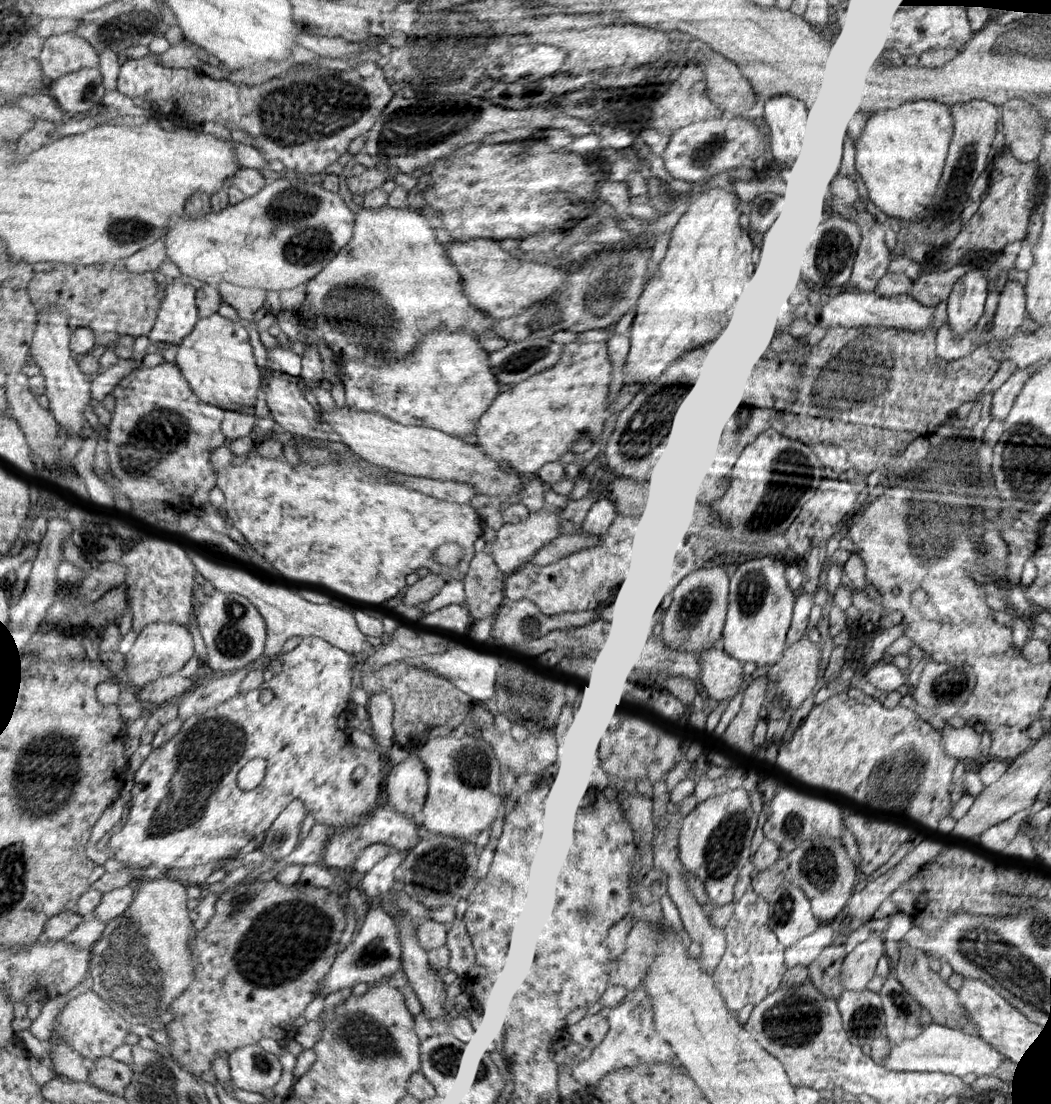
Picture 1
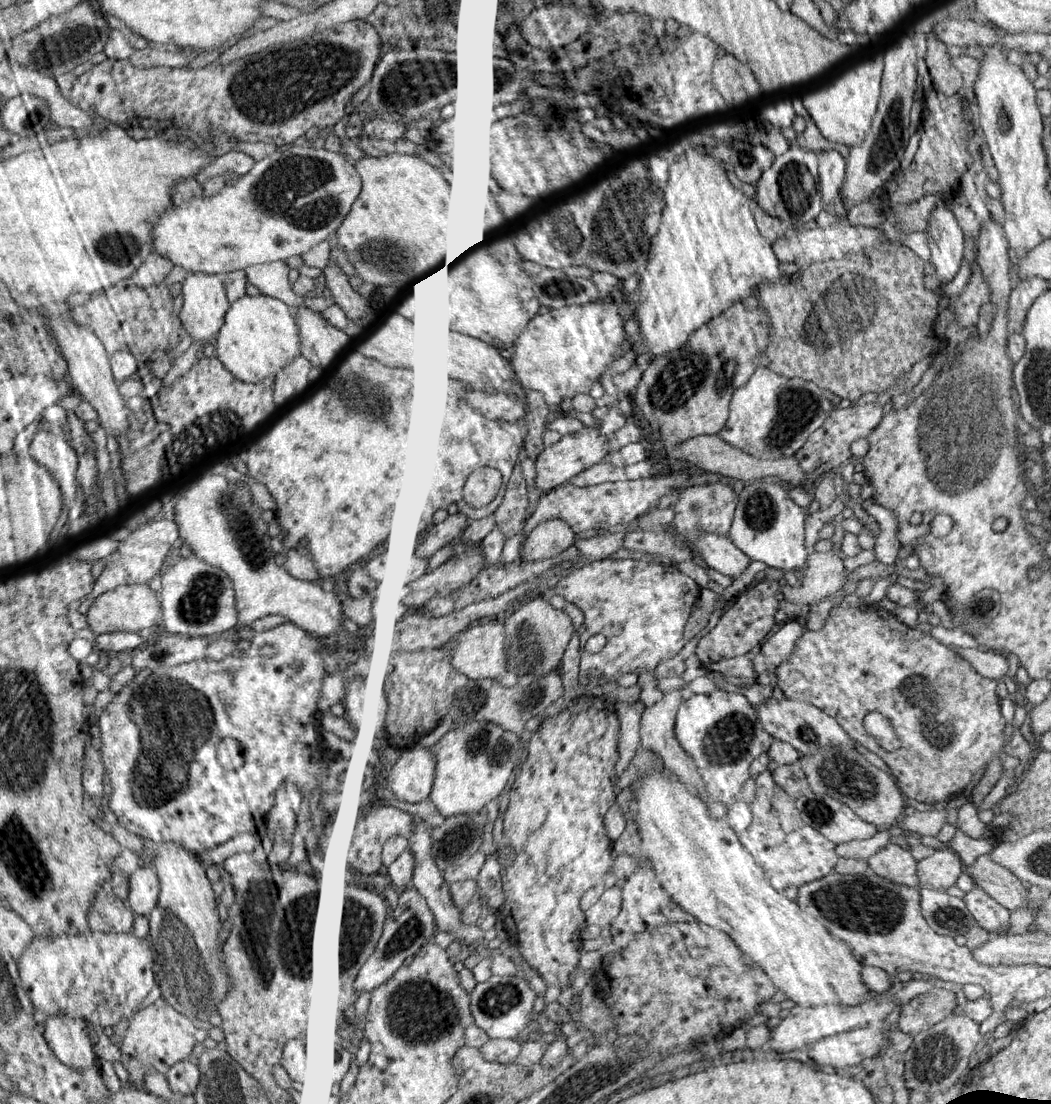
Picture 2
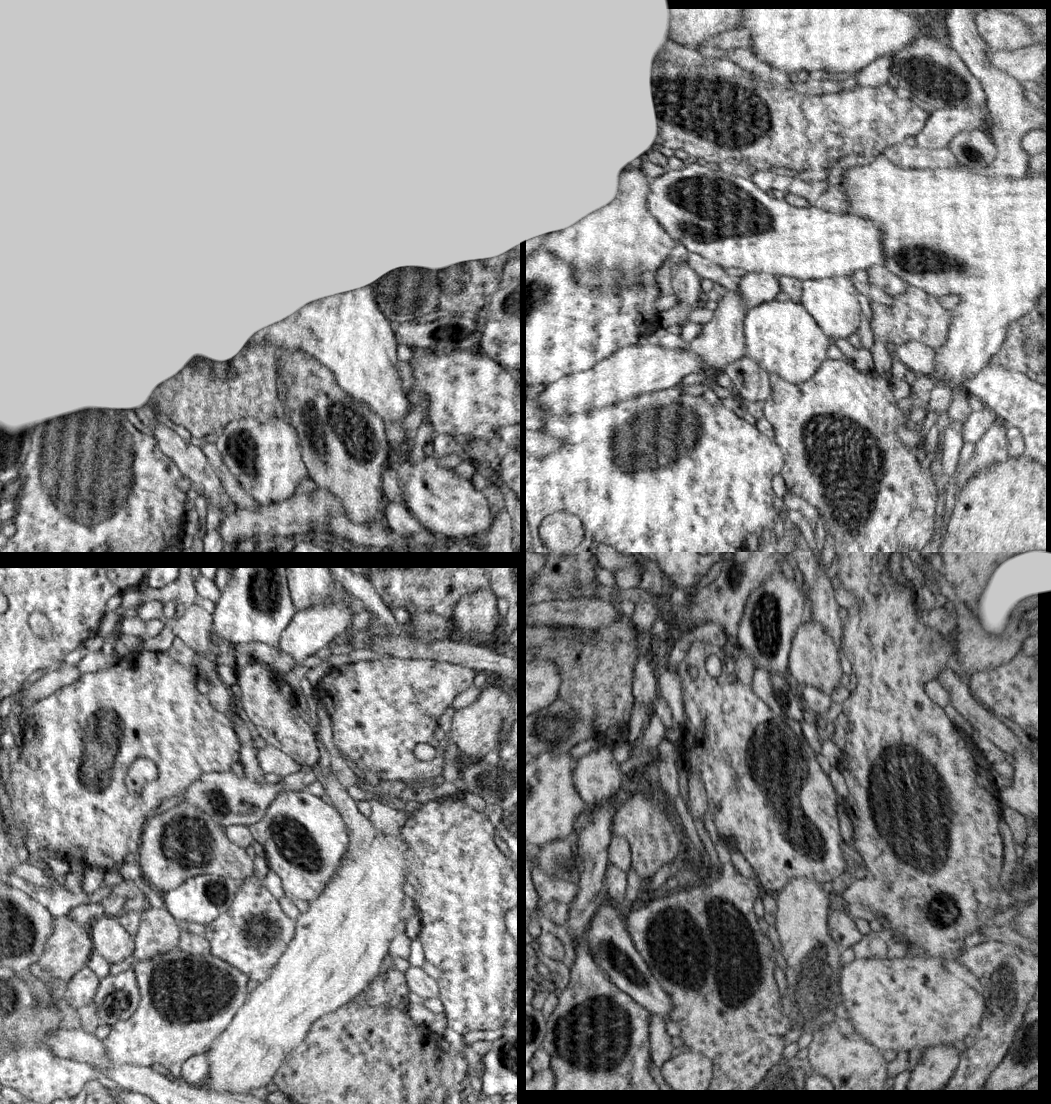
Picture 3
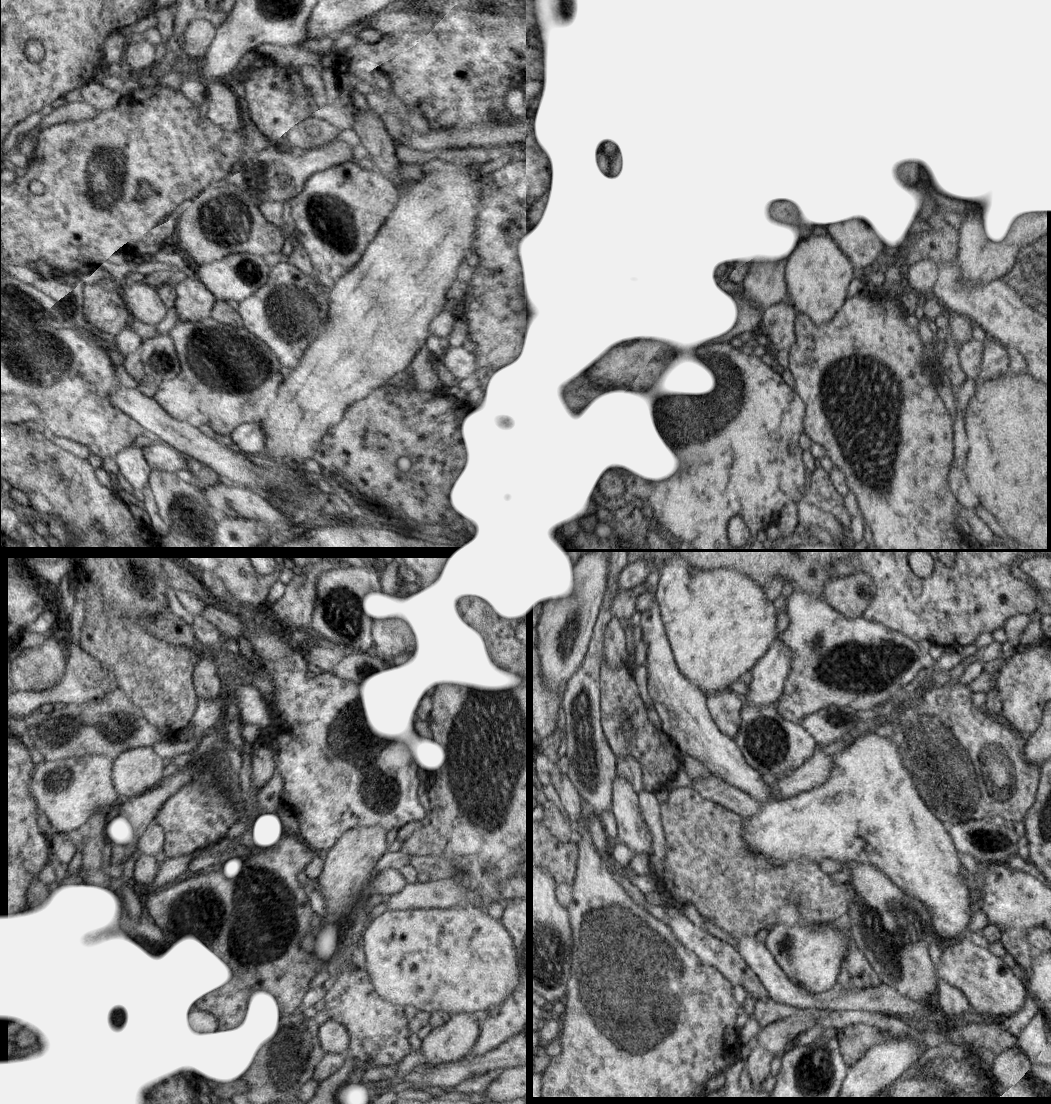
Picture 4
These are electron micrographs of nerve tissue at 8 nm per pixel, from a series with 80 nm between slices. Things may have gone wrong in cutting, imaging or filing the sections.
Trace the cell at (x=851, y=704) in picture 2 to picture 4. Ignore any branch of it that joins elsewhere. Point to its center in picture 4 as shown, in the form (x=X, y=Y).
(x=92, y=225)

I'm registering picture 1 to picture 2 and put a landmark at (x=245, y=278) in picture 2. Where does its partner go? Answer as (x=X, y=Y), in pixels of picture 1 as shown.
(x=222, y=292)

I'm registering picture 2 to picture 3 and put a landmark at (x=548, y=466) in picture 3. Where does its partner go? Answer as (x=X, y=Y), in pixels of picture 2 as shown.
(x=493, y=422)

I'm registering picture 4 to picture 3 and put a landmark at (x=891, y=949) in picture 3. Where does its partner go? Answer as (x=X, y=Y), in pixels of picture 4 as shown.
(x=430, y=902)

